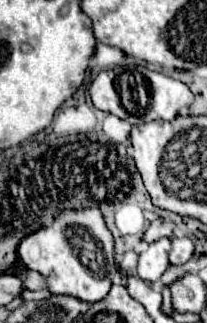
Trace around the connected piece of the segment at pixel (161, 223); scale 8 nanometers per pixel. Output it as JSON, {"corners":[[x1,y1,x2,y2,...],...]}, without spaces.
{"corners":[[156,219,156,221,150,223,148,231,144,233,144,241,146,243,152,243,152,241,156,241,160,237,172,237,172,231,174,231,174,225,172,223,168,223,164,219]]}

